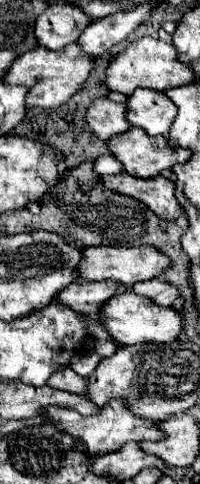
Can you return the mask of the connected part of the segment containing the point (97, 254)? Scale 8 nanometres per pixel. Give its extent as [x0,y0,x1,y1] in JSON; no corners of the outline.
[80,245,172,287]

